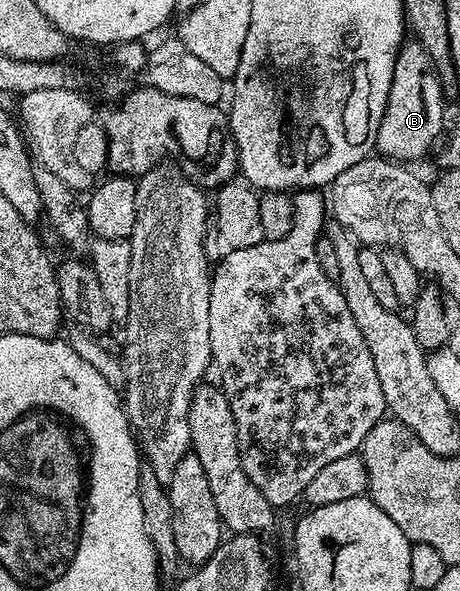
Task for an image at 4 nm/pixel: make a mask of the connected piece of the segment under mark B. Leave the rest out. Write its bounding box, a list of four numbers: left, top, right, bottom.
[375,44,444,160]

